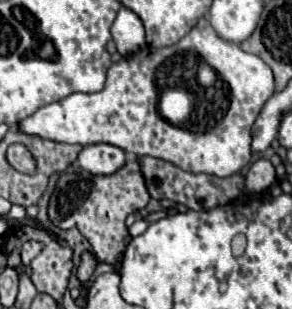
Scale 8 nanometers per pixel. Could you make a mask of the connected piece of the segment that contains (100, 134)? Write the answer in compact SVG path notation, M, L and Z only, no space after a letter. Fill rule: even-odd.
M201 18L195 28L183 36L177 44L167 48L143 48L137 54L125 56L117 64L111 64L107 72L105 88L97 94L71 94L59 102L39 108L35 114L17 122L17 130L41 140L61 144L113 144L129 154L155 156L173 162L187 172L203 172L219 178L241 172L251 160L251 126L259 116L263 104L275 92L271 68L255 54L243 52L239 44L221 40L211 24ZM163 88L183 88L191 94L193 112L183 126L167 122L159 112L159 96Z

